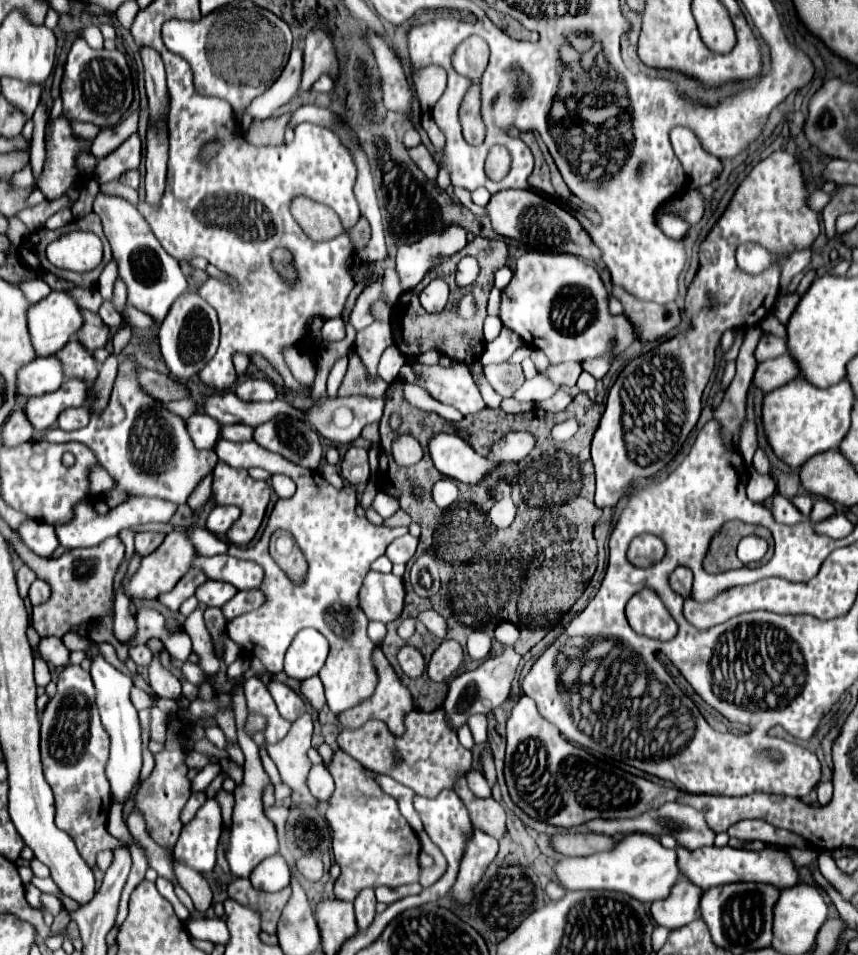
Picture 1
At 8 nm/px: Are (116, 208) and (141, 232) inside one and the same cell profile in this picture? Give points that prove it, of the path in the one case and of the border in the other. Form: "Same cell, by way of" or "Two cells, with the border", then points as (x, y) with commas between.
Same cell, by way of (133, 217)

